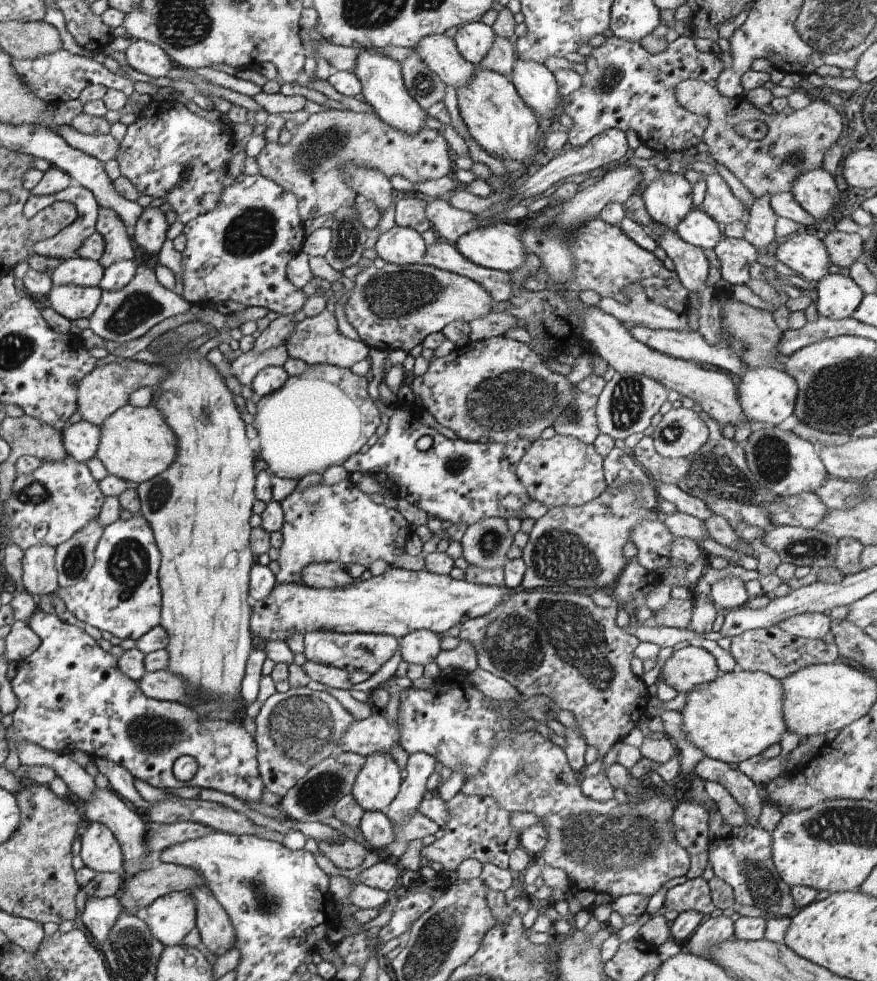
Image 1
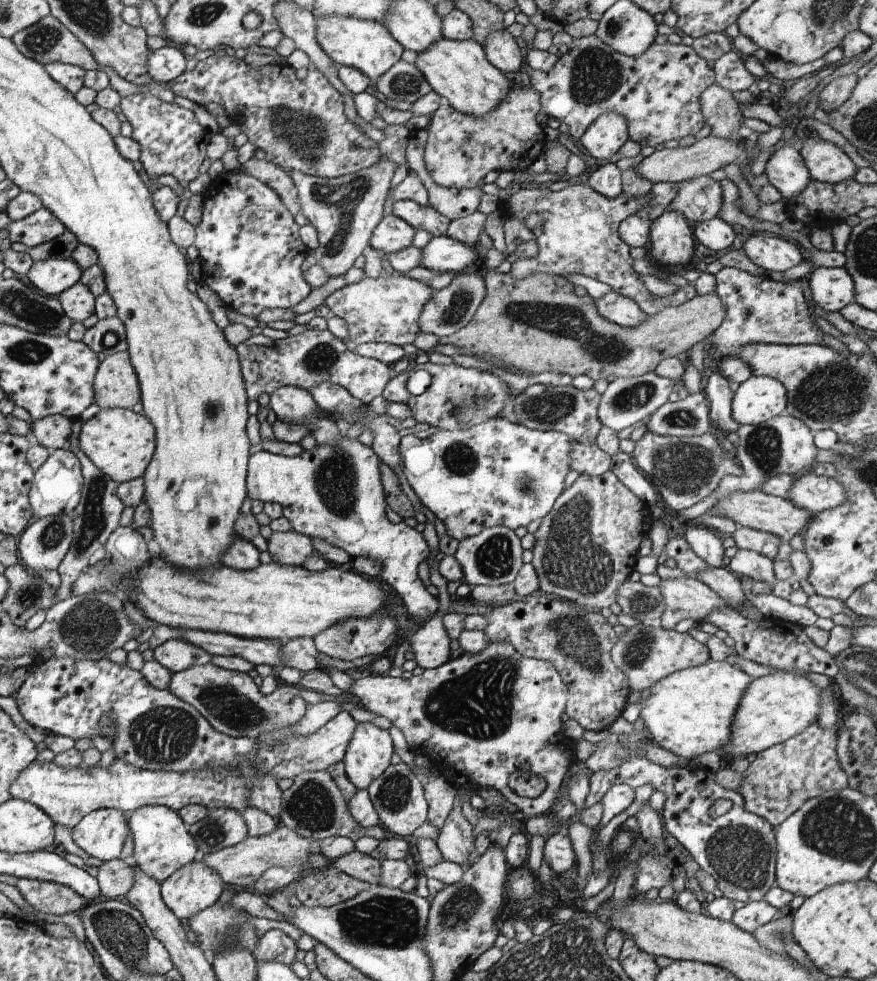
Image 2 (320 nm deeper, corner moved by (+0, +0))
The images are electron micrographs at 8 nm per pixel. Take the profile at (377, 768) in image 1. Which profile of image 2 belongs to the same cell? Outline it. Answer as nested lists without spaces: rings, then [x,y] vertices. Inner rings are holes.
[[[372,721],[355,724],[342,762],[350,782],[358,789],[366,789],[388,766],[394,754],[392,738],[387,730]]]

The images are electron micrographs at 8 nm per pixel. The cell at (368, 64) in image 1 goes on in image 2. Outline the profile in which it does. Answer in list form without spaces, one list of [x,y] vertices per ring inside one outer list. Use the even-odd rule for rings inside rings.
[[[328,15],[315,18],[316,40],[322,50],[333,60],[336,66],[346,65],[357,68],[370,78],[371,84],[377,80],[391,66],[394,66],[401,58],[403,46],[394,40],[384,23],[373,20],[362,20],[358,17],[344,15]]]

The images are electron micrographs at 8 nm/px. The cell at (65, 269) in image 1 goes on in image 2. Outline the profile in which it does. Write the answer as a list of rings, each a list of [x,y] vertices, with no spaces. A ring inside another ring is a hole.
[[[72,258],[48,259],[33,262],[26,278],[48,296],[58,296],[76,284],[82,273],[81,265]]]

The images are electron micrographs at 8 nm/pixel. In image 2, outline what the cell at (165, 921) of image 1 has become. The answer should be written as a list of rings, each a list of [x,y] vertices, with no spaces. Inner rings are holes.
[[[200,858],[185,863],[174,874],[160,885],[161,897],[166,906],[181,920],[190,920],[198,912],[211,907],[220,898],[224,884],[221,876],[208,865],[205,865]]]

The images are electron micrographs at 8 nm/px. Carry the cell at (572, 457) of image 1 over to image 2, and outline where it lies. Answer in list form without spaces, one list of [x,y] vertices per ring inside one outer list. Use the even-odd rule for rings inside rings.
[[[575,442],[570,453],[570,468],[577,470],[580,474],[599,477],[611,468],[611,457],[607,452],[599,449],[595,442],[589,445]]]

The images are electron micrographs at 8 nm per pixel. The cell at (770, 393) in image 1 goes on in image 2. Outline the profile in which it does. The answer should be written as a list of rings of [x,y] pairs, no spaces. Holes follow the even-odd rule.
[[[749,376],[733,393],[731,411],[740,425],[757,425],[785,411],[787,390],[775,378]]]

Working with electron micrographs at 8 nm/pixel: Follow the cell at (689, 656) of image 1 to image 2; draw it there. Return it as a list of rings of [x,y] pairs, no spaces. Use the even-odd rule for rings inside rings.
[[[659,621],[639,623],[618,636],[617,643],[614,643],[611,650],[611,657],[616,668],[626,675],[627,685],[632,691],[650,688],[670,673],[704,664],[710,658],[708,647],[689,632],[665,629]]]

